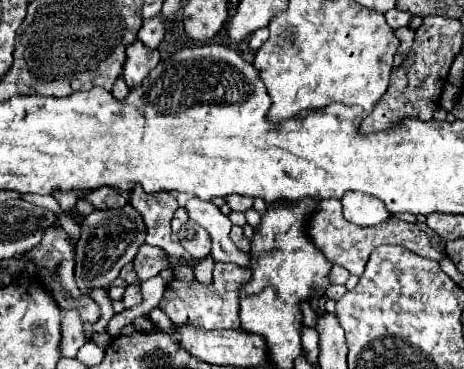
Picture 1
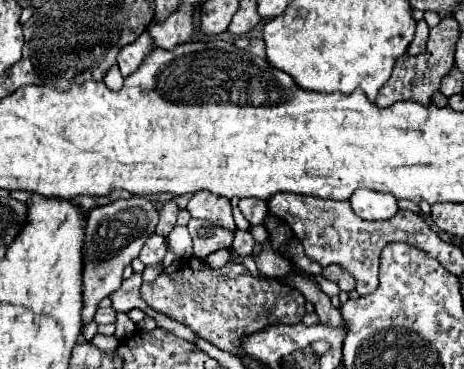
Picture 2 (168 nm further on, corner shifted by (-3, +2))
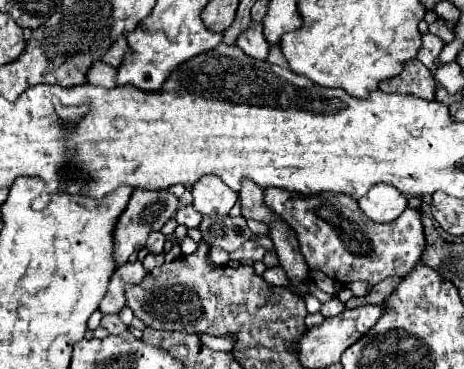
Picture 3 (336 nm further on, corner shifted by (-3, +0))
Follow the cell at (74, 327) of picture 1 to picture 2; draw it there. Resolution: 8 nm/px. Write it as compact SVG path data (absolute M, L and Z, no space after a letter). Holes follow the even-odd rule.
M129 197L129 199L117 199L109 205L95 207L87 215L87 229L85 229L85 245L83 245L83 309L81 319L83 325L89 325L93 321L93 315L99 307L99 301L107 295L111 295L121 285L121 275L127 265L135 257L139 257L139 251L143 249L143 243L151 233L155 233L155 225L159 221L159 213L153 207L153 203L145 197Z

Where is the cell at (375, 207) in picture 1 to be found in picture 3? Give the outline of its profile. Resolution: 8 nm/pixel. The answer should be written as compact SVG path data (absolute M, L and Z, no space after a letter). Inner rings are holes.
M375 185L365 197L359 199L361 211L375 223L395 221L407 207L407 199L389 185Z

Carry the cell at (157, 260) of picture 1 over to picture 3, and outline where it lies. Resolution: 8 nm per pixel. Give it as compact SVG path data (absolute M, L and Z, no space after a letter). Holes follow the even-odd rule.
M153 231L147 239L147 247L151 253L163 253L163 245L165 245L165 235L161 231Z

